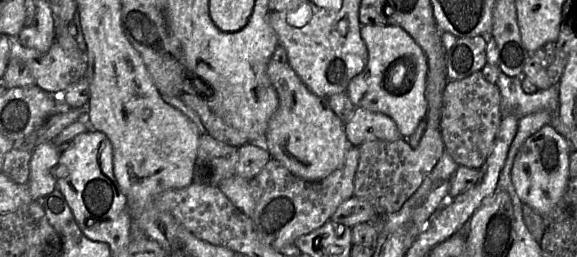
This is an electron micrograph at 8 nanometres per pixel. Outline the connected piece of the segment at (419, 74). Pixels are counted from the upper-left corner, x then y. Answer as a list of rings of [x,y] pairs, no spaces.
[[[362,25],[361,36],[368,50],[368,60],[363,71],[348,84],[346,94],[355,107],[382,113],[390,117],[404,139],[408,139],[422,120],[426,119],[426,80],[428,62],[425,53],[415,40],[401,27],[386,25]]]

